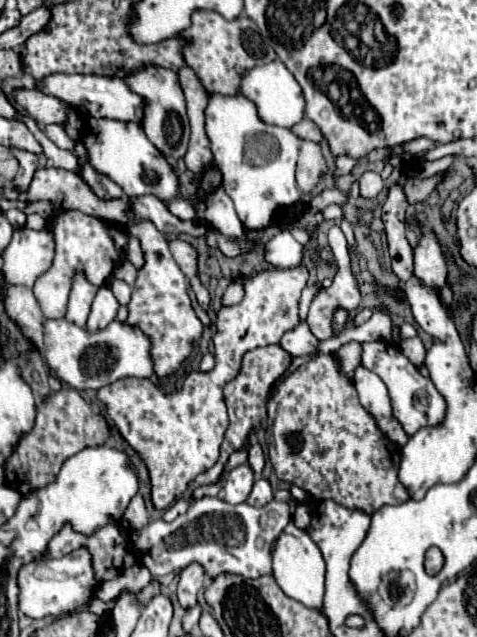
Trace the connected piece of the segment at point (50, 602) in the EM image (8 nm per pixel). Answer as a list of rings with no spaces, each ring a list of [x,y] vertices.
[[[78,548],[60,560],[46,560],[46,562],[34,560],[22,566],[18,574],[18,586],[20,586],[20,612],[32,618],[44,618],[68,614],[74,608],[86,604],[94,596],[98,582],[94,576],[90,552],[86,548]]]

